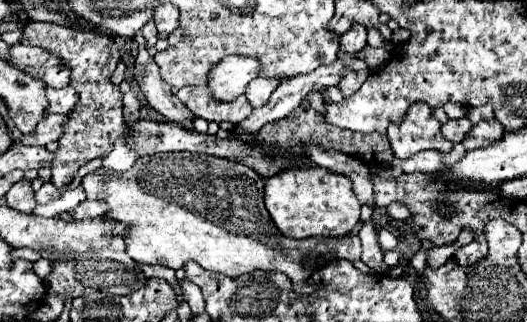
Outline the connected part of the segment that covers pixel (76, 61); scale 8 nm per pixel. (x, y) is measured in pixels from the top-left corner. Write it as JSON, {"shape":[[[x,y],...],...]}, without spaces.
{"shape":[[[36,21],[26,23],[24,43],[26,45],[42,45],[42,47],[58,53],[58,57],[62,57],[62,61],[68,61],[68,65],[72,67],[70,85],[80,93],[80,99],[78,99],[76,107],[70,111],[70,121],[64,123],[64,135],[60,139],[60,149],[56,151],[56,159],[52,163],[52,181],[50,183],[56,189],[62,189],[78,175],[78,169],[82,165],[86,165],[92,159],[106,157],[114,149],[114,141],[126,129],[126,123],[124,123],[124,117],[122,117],[122,93],[120,93],[120,87],[110,81],[110,77],[112,77],[112,73],[114,73],[114,69],[120,61],[120,51],[118,51],[118,47],[116,47],[116,43],[110,35],[94,33],[94,31],[76,31],[72,27],[62,27],[62,25],[56,25],[56,23],[36,23]]]}

